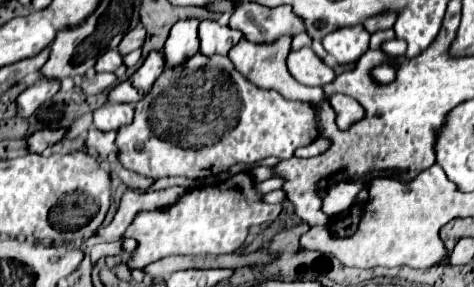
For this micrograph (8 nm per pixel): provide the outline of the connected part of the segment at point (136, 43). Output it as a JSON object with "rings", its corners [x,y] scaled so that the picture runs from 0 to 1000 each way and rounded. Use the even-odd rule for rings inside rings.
{"rings":[[[287,87],[287,94],[283,94],[278,108],[270,108],[270,115],[262,122],[262,136],[253,143],[253,157],[249,157],[253,192],[262,199],[262,192],[270,192],[274,178],[295,171],[300,150],[304,150],[304,129],[308,129],[308,101],[304,101],[300,87]]]}

